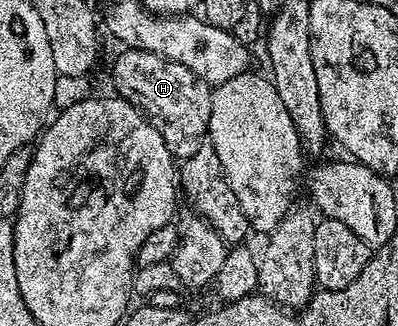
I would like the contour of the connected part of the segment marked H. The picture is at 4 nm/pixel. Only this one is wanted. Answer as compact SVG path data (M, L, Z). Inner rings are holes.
M128 48L114 60L113 91L153 121L154 129L164 138L171 156L184 161L207 139L212 110L211 85L204 83L188 66L172 62L148 50Z

